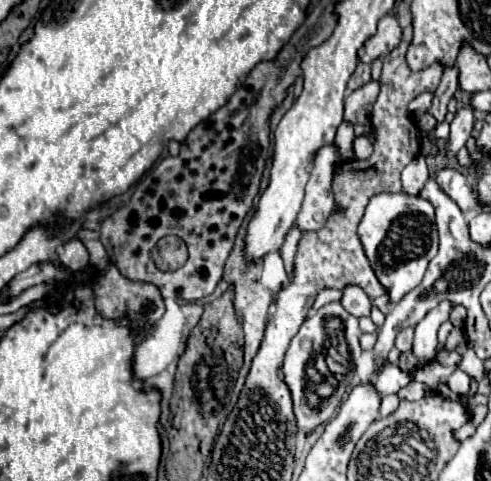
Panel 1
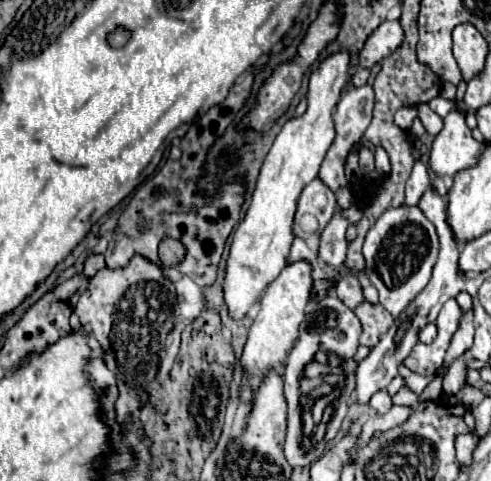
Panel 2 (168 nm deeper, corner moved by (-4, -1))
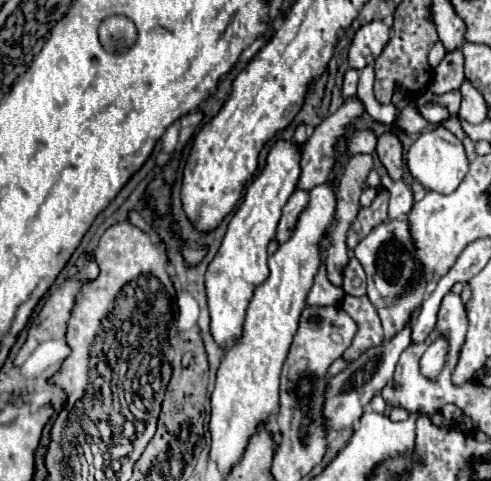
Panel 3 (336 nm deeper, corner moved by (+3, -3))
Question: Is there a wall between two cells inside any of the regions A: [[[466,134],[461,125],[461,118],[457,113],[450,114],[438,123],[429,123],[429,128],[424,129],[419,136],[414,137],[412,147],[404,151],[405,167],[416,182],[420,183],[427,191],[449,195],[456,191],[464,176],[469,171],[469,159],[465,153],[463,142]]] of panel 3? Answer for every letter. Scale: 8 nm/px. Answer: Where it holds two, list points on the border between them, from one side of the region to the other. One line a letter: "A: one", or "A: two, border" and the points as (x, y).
A: two, border (429, 128), (444, 126), (462, 142)

